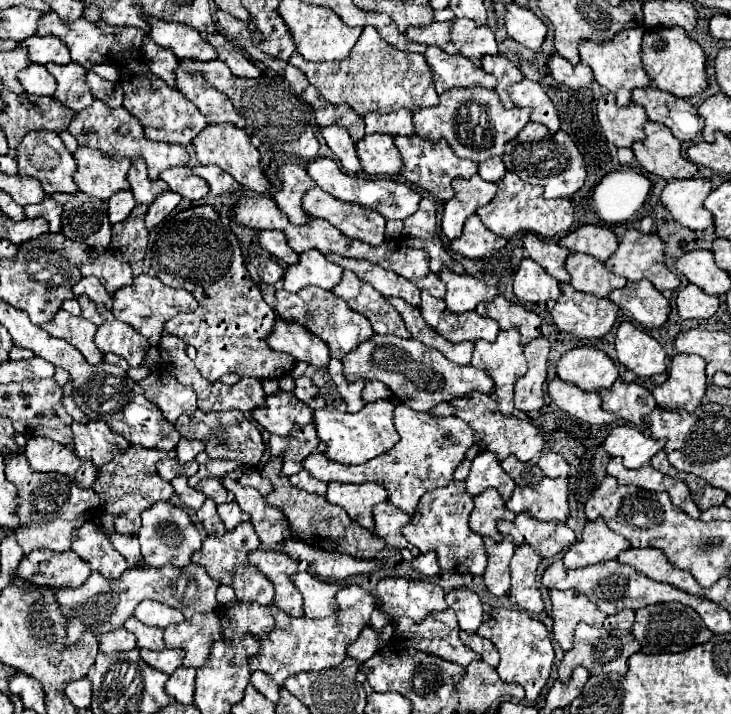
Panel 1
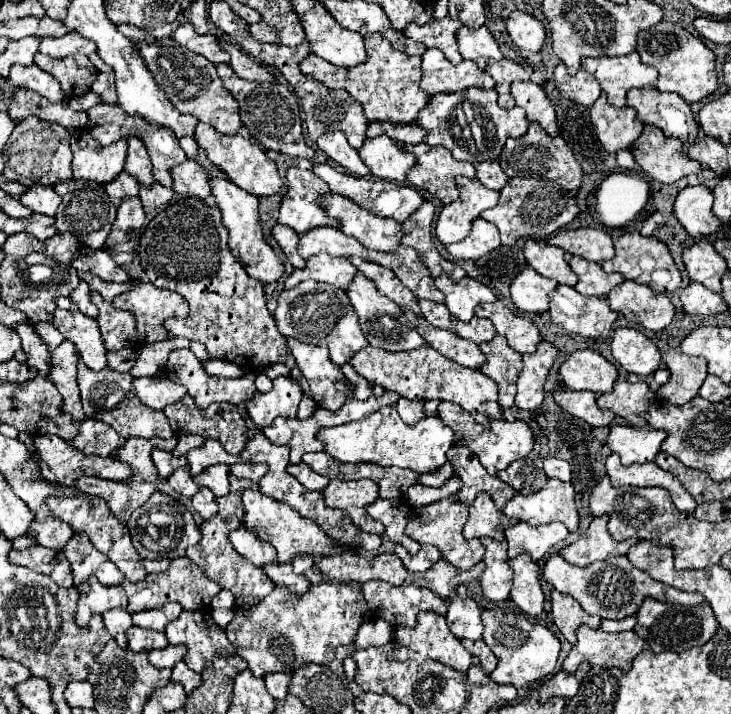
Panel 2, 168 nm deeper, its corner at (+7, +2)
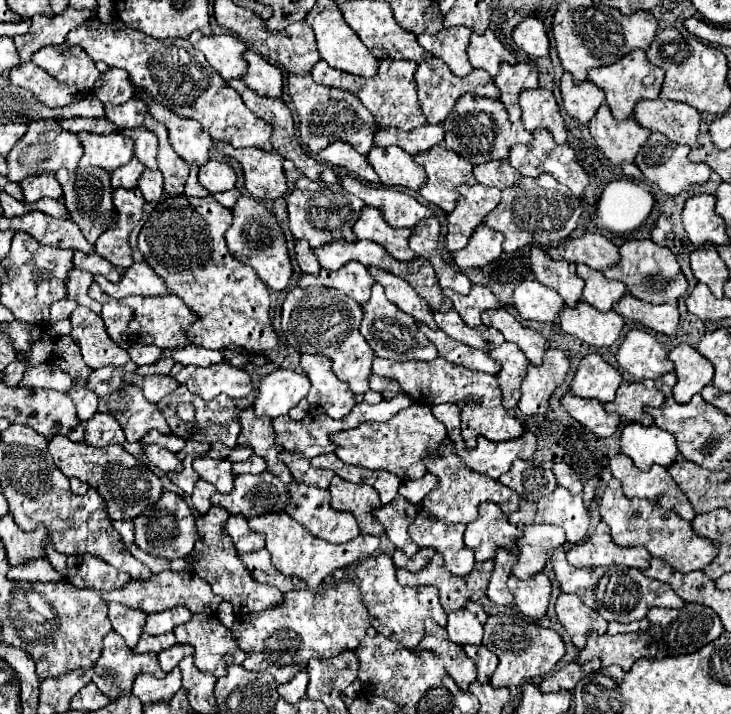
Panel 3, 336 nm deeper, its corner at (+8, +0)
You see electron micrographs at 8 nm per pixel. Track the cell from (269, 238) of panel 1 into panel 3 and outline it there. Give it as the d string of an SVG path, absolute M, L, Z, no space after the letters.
M296 240L296 260L298 260L298 266L302 268L302 272L306 274L320 274L320 262L316 260L316 254L314 250L310 248L310 244L306 240Z

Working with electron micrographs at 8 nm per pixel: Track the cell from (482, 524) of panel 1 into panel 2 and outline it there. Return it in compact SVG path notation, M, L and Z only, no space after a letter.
M481 492L475 502L469 506L469 520L463 528L463 534L465 538L483 538L483 536L489 536L489 538L495 538L495 540L501 540L503 534L501 530L513 526L517 520L513 518L507 518L501 510L495 508L493 500L489 494Z

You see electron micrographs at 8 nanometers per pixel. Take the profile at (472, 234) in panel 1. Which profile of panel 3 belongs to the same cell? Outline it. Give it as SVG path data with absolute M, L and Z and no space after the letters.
M480 224L474 236L470 238L468 246L464 250L454 252L452 258L458 268L482 268L500 258L502 242L504 242L502 232L490 230L488 226Z

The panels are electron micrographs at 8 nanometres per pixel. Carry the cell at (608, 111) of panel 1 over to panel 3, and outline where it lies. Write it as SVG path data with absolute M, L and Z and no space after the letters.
M606 104L598 110L588 126L598 150L602 150L604 156L616 166L622 162L634 162L640 146L650 136L650 130L642 128L634 118L616 120Z

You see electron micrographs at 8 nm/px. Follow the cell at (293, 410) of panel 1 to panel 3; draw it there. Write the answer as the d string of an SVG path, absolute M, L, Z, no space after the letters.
M278 368L266 374L260 380L258 396L254 400L256 416L278 418L288 414L310 390L310 380L306 374L298 374L296 370Z

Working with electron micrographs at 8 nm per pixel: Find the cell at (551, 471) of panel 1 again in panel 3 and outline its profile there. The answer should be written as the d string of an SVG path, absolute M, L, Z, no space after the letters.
M564 462L554 464L554 468L552 468L552 470L554 470L554 474L556 474L558 486L568 488L574 496L582 492L582 482L580 482L580 478L574 474L574 470L572 470L568 464L564 464Z

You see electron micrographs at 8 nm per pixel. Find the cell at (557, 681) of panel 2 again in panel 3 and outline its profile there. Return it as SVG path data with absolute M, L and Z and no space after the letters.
M570 662L564 668L560 668L558 672L546 676L540 684L540 692L544 692L544 694L560 692L560 690L572 692L574 686L580 682L580 678L582 678L582 666L576 662Z

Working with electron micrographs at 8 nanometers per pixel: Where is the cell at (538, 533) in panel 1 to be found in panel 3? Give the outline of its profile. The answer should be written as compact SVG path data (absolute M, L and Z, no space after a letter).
M534 524L526 526L524 534L516 540L520 550L518 562L512 574L520 580L530 580L538 572L544 570L550 554L566 542L564 528L552 524Z

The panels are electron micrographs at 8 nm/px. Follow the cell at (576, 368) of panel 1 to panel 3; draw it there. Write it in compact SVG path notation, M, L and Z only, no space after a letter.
M588 354L582 358L578 372L572 380L572 394L580 398L594 398L598 402L610 402L622 382L620 372L604 362L600 354Z

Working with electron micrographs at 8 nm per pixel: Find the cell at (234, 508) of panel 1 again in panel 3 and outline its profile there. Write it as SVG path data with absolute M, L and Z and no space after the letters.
M264 470L260 476L240 474L234 480L230 494L212 494L212 504L226 508L230 514L242 514L246 518L268 514L268 512L286 512L290 504L288 488L278 476Z

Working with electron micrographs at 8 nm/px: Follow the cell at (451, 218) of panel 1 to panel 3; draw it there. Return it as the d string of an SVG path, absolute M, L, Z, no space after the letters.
M482 184L460 186L460 198L452 214L448 214L448 236L446 248L450 252L462 250L476 226L500 204L500 190Z

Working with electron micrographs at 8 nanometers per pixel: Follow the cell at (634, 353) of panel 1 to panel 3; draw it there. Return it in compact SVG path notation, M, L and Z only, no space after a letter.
M630 330L616 354L618 364L638 380L660 378L674 370L672 360L658 340L644 330Z

